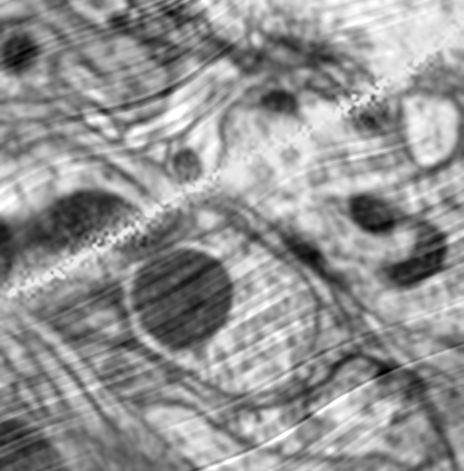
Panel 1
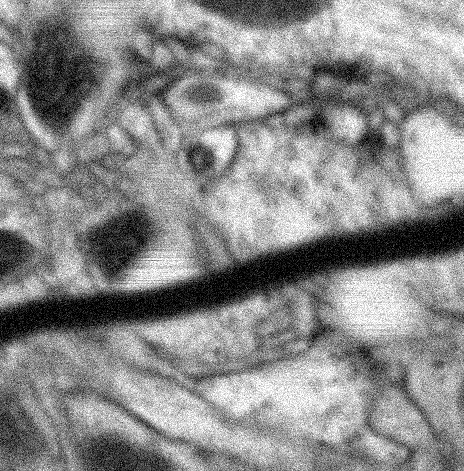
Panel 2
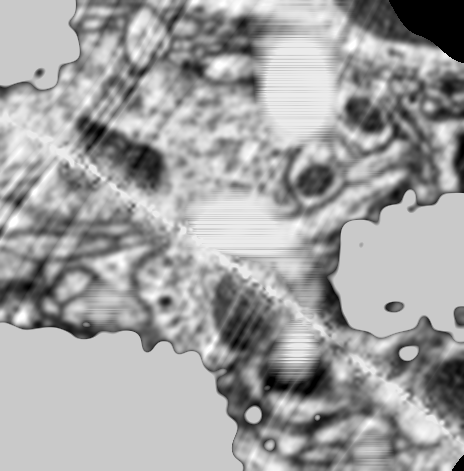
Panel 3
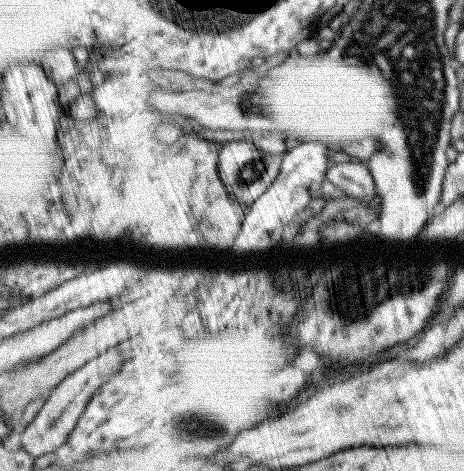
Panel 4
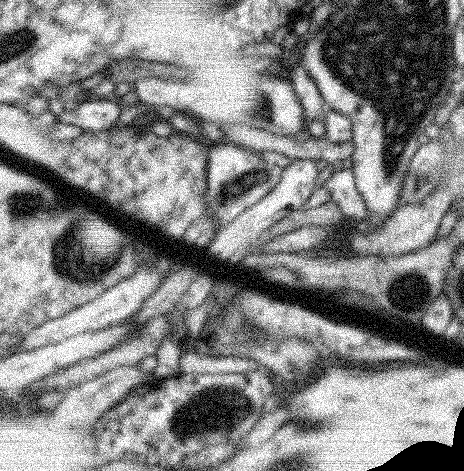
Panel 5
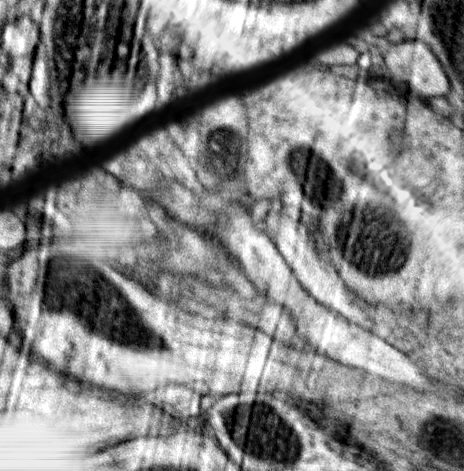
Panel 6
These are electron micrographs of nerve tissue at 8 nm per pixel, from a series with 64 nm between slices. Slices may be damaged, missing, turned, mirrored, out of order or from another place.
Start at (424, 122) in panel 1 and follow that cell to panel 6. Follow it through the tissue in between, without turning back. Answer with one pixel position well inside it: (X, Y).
(415, 67)

